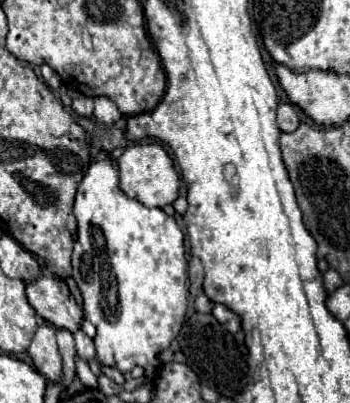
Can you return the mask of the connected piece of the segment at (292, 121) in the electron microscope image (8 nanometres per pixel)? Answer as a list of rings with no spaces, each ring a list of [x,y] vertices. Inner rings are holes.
[[[281,103],[277,107],[277,125],[281,131],[295,131],[295,127],[299,127],[299,115],[297,115],[297,109],[295,105],[291,103]]]

